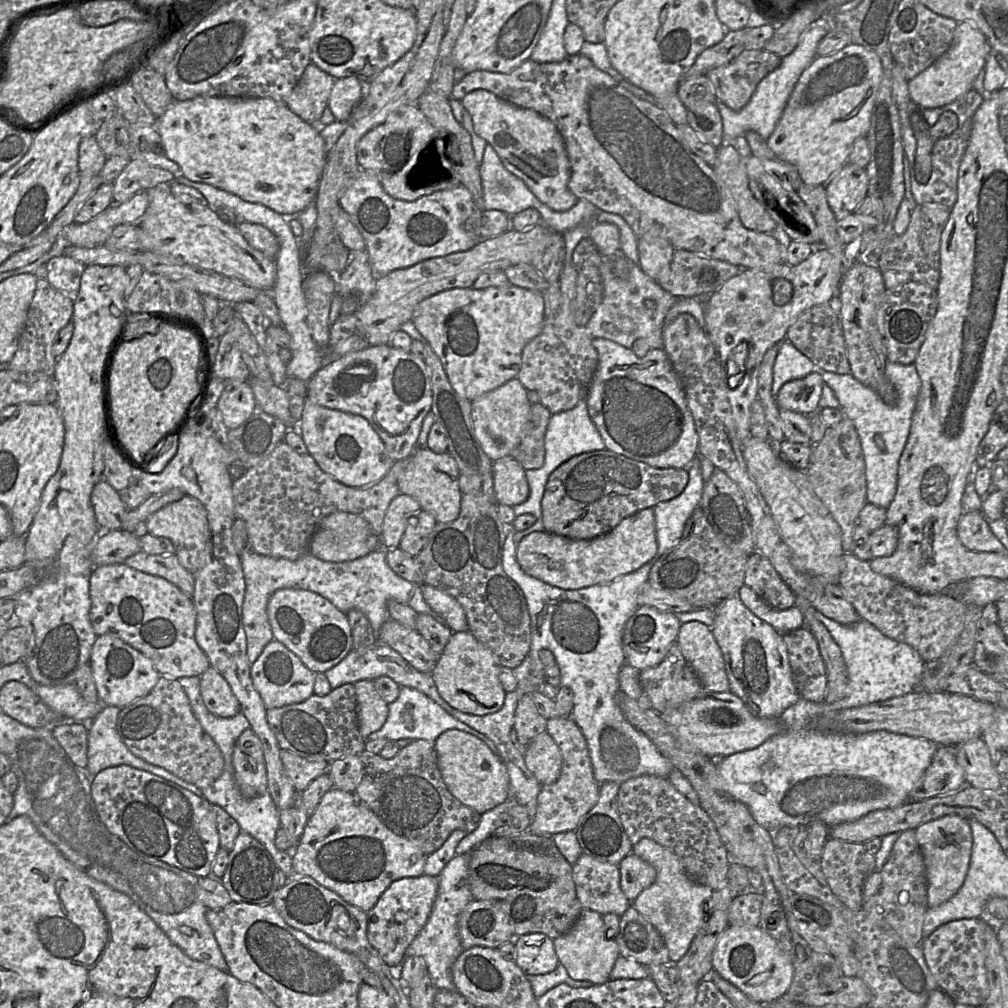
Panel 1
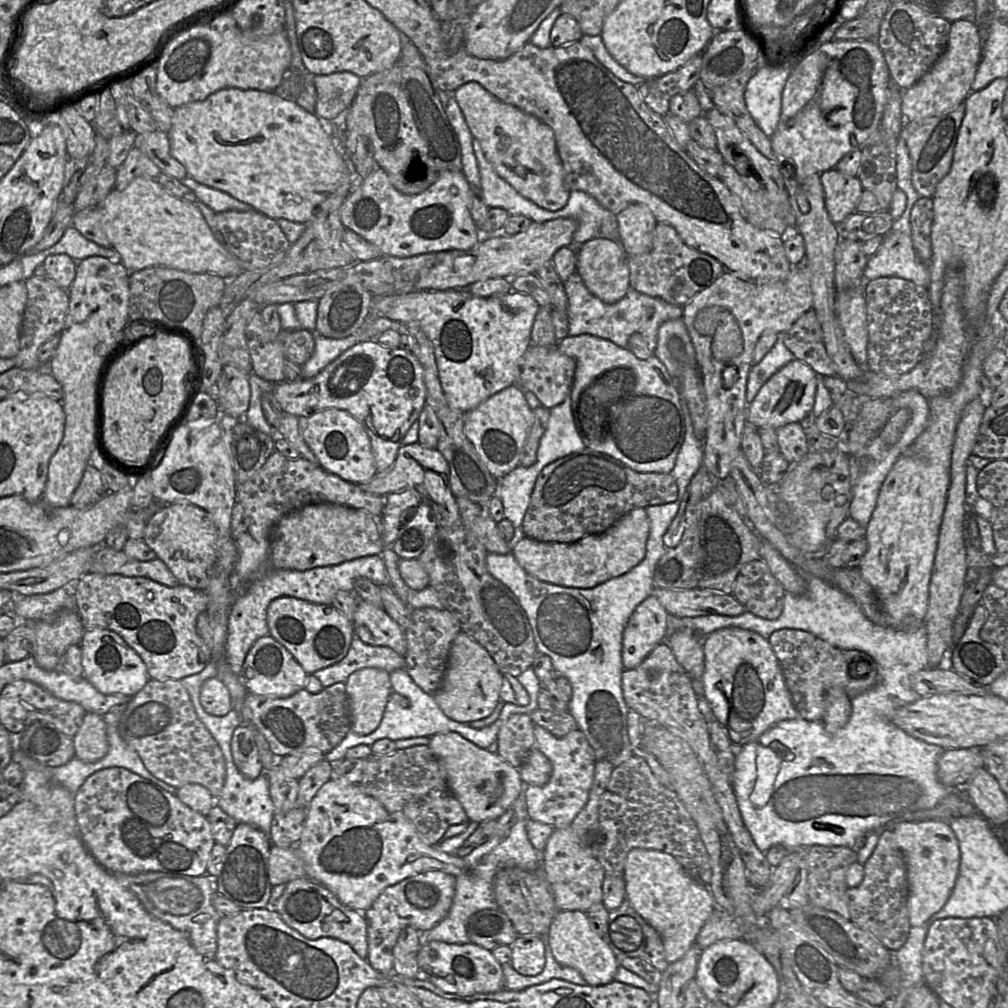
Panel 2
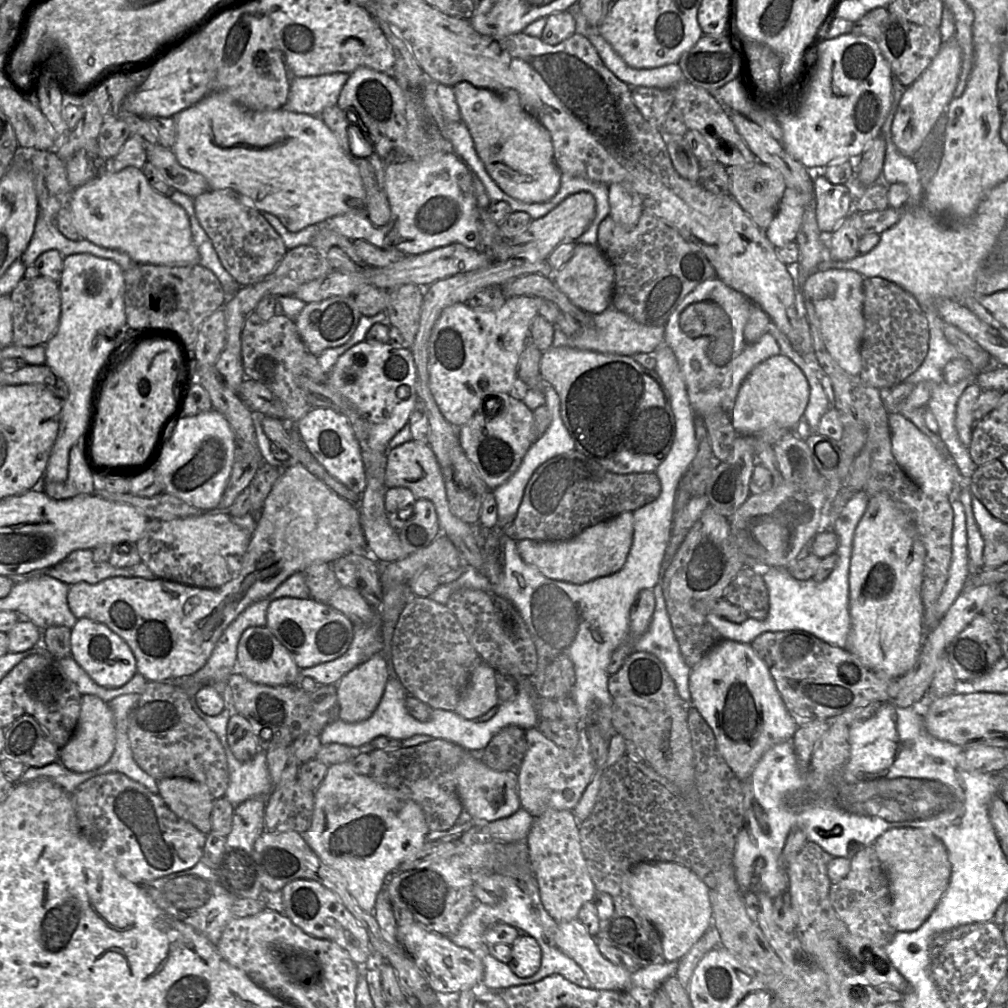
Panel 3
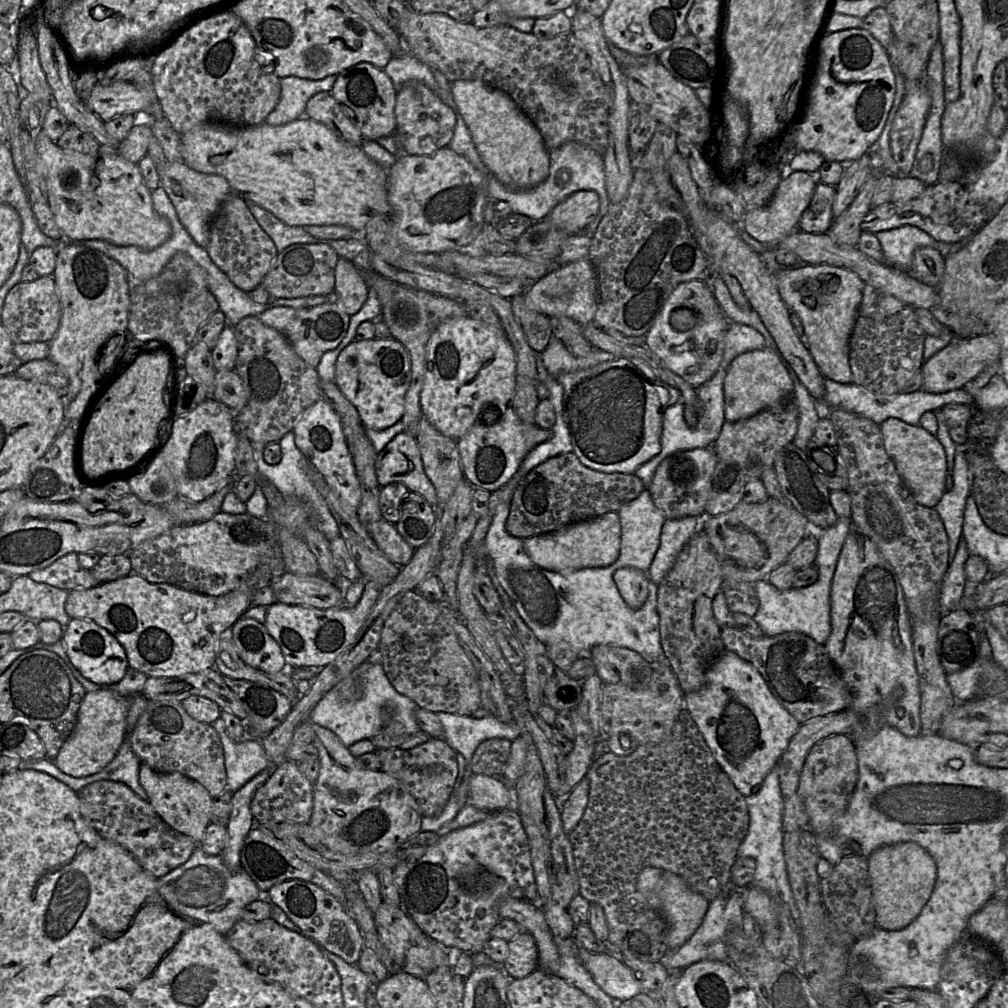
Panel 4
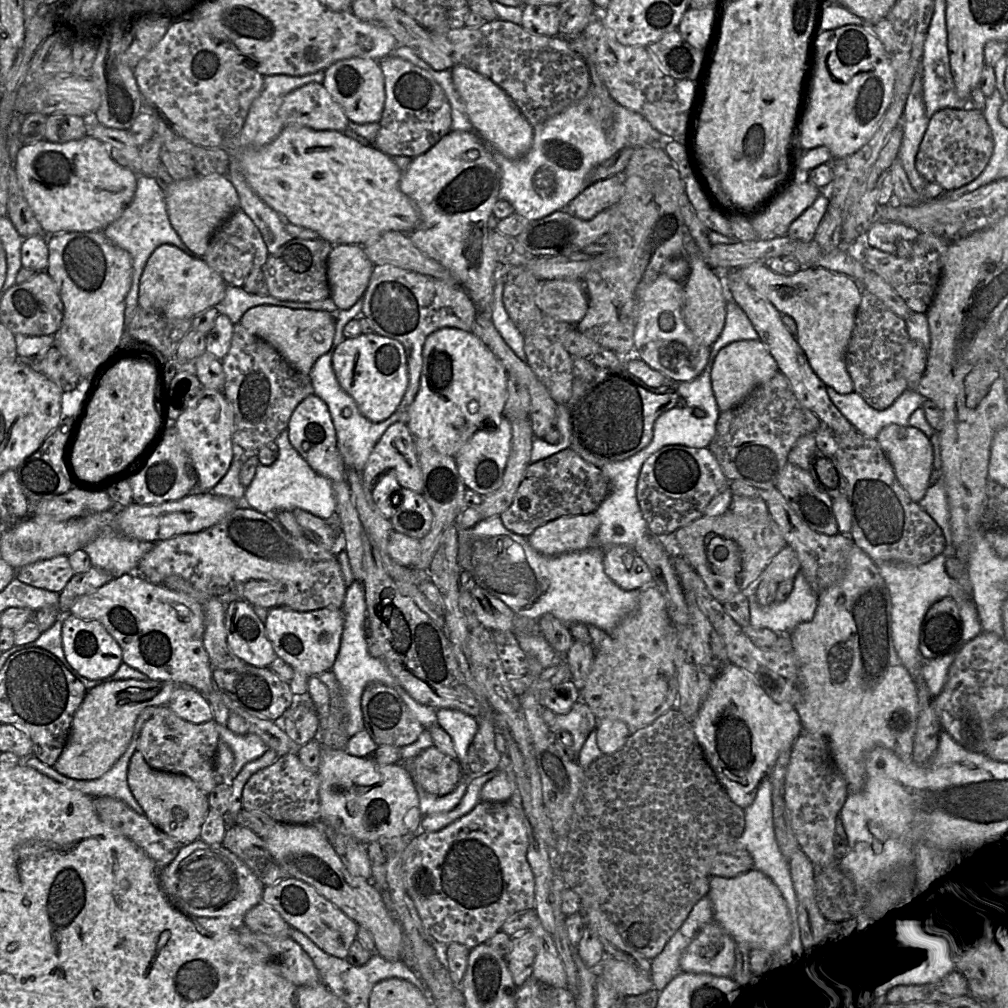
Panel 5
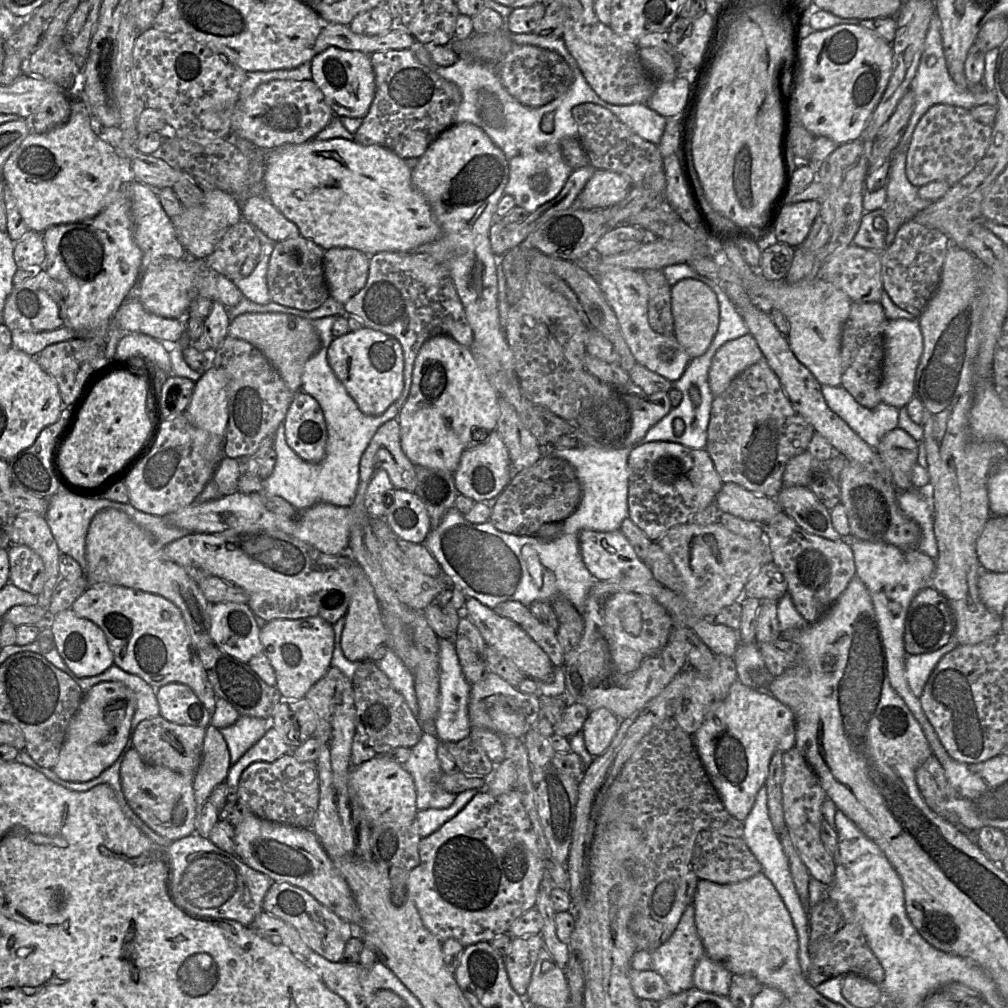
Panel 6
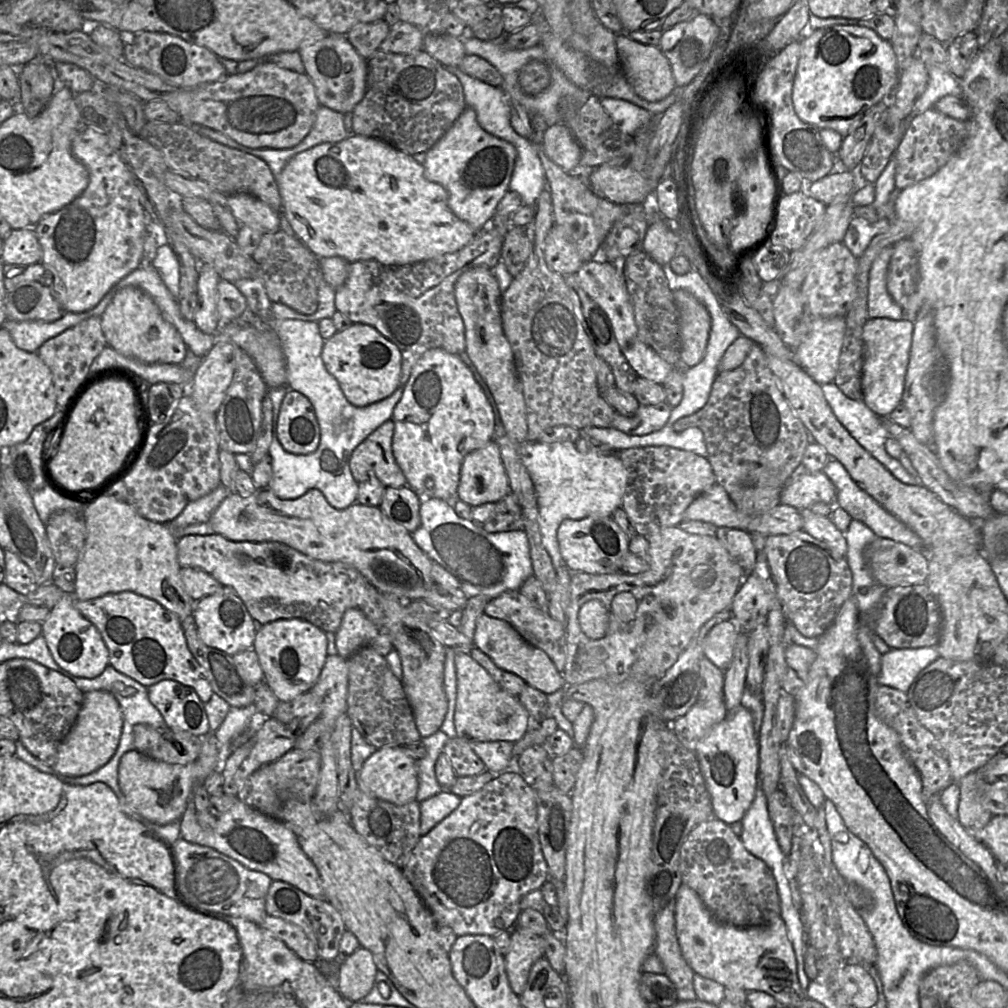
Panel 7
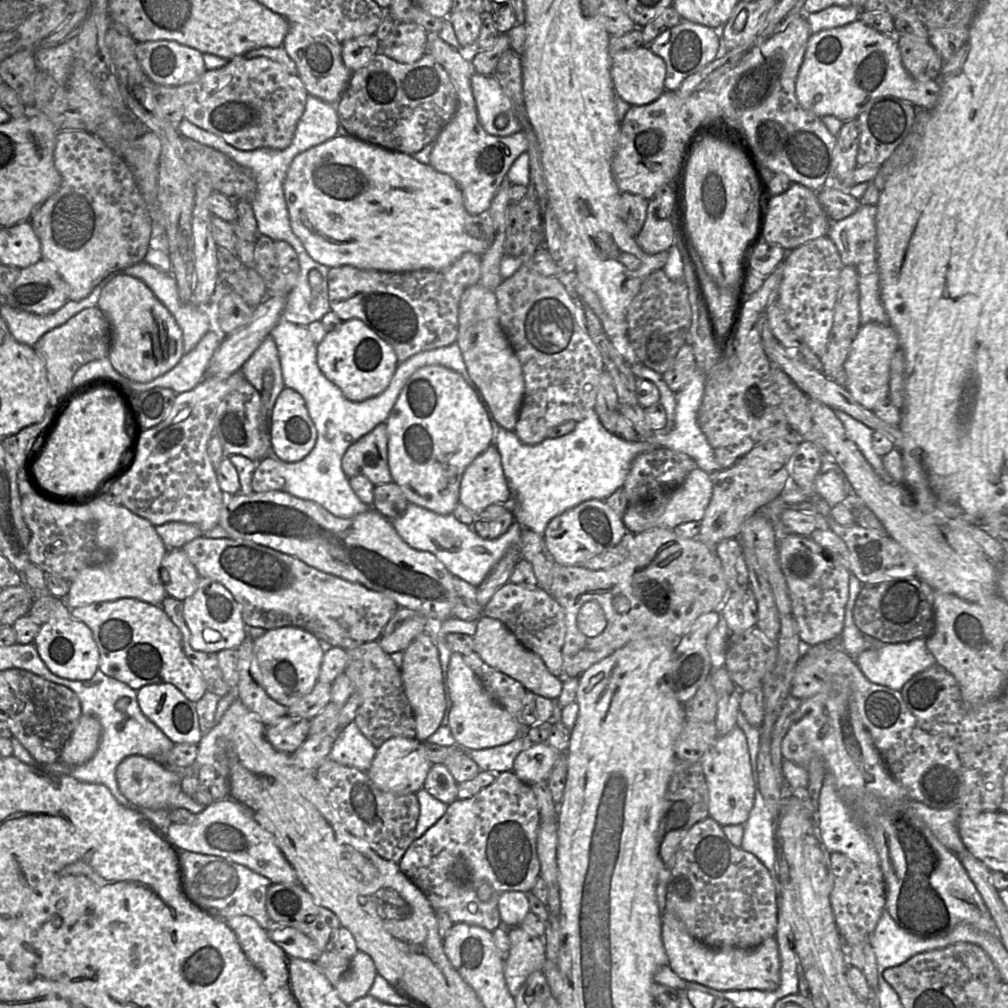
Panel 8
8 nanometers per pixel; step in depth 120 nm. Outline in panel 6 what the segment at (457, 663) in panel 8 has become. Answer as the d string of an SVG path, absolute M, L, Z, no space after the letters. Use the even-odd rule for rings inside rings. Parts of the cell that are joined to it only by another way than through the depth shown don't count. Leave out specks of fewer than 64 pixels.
M488 670L479 682L471 684L468 717L472 727L485 728L501 736L523 738L531 728L536 727L542 704L540 695L523 693Z

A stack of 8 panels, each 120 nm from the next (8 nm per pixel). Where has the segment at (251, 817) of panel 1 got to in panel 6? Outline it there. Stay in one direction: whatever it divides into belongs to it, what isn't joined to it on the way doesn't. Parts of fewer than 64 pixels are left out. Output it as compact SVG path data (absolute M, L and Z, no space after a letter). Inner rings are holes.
M240 716L234 724L219 729L227 743L231 765L259 741L270 727L273 727L270 719Z

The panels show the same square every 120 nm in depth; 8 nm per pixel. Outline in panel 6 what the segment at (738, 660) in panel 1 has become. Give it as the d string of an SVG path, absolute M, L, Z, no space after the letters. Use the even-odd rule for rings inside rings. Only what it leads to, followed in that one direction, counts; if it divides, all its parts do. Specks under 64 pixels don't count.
M737 679L727 697L710 708L693 738L701 762L725 808L744 822L759 790L765 785L774 752L778 749L789 751L795 746L795 715L767 689L749 687Z

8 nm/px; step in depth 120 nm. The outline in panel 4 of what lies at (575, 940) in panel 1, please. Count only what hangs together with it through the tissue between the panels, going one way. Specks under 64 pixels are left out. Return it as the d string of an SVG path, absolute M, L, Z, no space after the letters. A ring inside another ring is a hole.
M580 946L578 958L595 983L616 1003L628 1000L641 992L632 971L611 953L592 953Z

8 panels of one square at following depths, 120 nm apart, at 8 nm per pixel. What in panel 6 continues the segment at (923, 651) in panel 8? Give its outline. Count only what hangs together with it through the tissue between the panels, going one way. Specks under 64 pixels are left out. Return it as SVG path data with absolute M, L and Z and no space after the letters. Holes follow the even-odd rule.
M953 633L949 642L934 652L917 655L907 654L905 674L908 686L915 696L919 697L921 695L931 672L942 657L957 646L958 641Z

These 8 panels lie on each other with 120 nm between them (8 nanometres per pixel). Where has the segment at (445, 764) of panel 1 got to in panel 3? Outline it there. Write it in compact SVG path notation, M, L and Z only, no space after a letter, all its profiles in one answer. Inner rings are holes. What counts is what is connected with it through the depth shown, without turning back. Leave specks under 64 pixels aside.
M468 751L465 752L465 756L456 769L456 789L470 820L480 823L508 817L521 808L517 773L493 770Z

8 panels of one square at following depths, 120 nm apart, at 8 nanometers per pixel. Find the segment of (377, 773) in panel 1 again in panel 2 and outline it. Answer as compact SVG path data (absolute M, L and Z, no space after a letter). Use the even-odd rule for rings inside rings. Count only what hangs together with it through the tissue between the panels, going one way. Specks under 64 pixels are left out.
M429 745L397 749L390 754L372 753L358 784L361 790L377 799L388 812L401 812L415 826L421 839L437 846L452 825L468 821L468 816L451 792L442 763Z

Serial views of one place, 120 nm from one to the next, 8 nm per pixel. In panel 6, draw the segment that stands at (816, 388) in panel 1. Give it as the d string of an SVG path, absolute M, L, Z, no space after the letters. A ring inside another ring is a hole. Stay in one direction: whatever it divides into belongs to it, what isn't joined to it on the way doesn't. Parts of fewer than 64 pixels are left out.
M751 334L725 343L713 357L709 369L713 396L724 392L738 374L762 358L763 353Z

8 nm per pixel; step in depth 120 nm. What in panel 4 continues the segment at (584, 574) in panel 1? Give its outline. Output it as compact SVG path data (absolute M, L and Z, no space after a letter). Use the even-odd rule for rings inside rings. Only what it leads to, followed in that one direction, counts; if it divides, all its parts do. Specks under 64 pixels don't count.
M608 512L552 532L523 539L523 547L528 557L539 567L555 572L608 567L619 557L620 543L621 524L617 512Z

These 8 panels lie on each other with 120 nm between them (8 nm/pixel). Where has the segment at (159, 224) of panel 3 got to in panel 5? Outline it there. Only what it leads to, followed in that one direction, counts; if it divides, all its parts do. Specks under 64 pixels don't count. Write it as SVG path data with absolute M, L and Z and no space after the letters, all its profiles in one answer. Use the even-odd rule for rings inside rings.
M86 135L82 139L65 143L52 143L45 139L23 145L13 162L24 196L45 234L66 232L103 231L118 219L132 201L138 174L119 165L101 141Z

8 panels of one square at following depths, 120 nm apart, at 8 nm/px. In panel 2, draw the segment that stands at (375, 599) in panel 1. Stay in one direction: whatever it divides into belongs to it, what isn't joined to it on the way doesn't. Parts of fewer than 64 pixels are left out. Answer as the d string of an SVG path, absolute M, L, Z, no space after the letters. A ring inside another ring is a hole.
M249 532L238 535L235 540L238 560L231 575L234 604L229 613L225 651L227 660L231 662L231 668L236 668L238 673L242 672L246 655L253 644L259 638L269 635L267 610L273 600L279 597L294 597L311 603L331 605L339 591L354 593L354 582L360 577L368 578L378 586L390 585L385 563L380 555L298 571L270 566L270 540L255 540Z

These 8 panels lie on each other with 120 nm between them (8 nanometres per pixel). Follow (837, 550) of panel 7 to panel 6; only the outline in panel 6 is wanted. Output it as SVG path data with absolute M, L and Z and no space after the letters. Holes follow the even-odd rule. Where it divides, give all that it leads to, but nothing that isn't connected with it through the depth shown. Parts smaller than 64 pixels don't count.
M807 486L782 487L775 500L806 532L832 541L843 539L832 525L830 510Z

